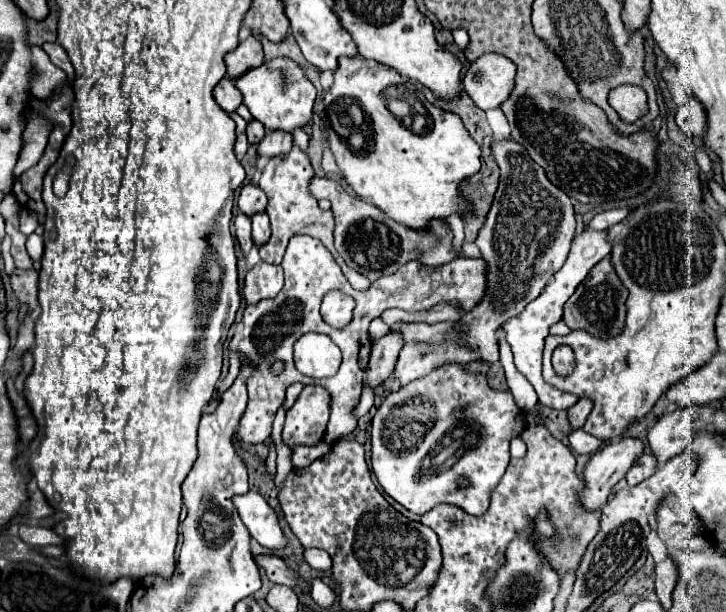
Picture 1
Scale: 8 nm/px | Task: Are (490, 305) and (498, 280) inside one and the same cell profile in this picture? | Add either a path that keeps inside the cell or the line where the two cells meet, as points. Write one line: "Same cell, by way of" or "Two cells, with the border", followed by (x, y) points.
Same cell, by way of (498, 293)

